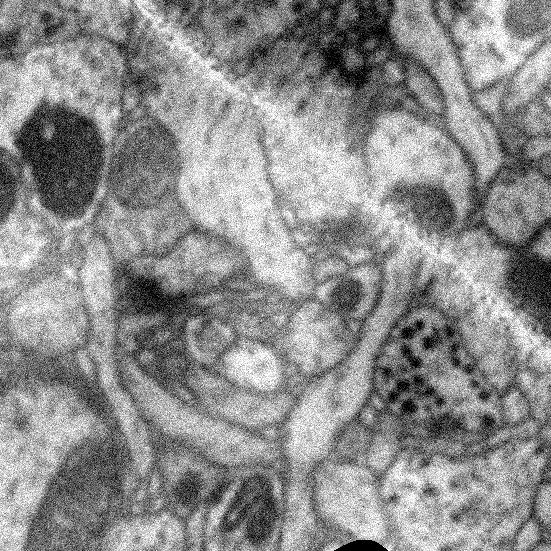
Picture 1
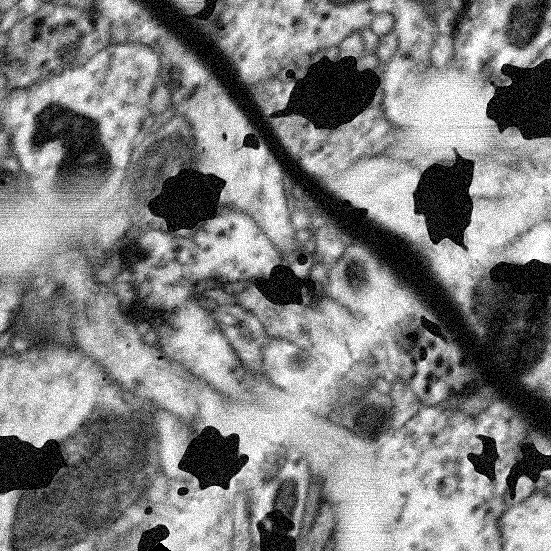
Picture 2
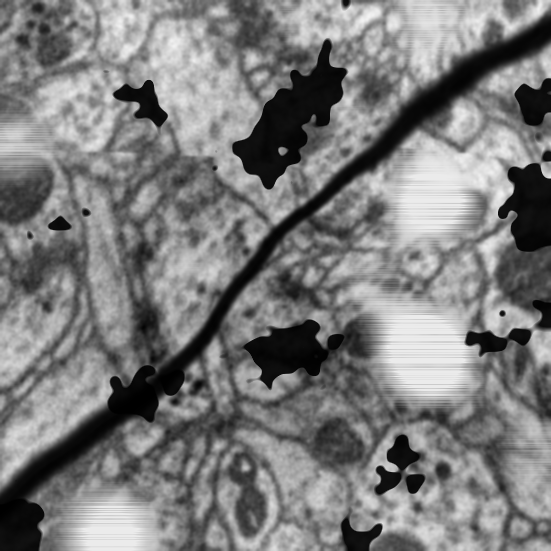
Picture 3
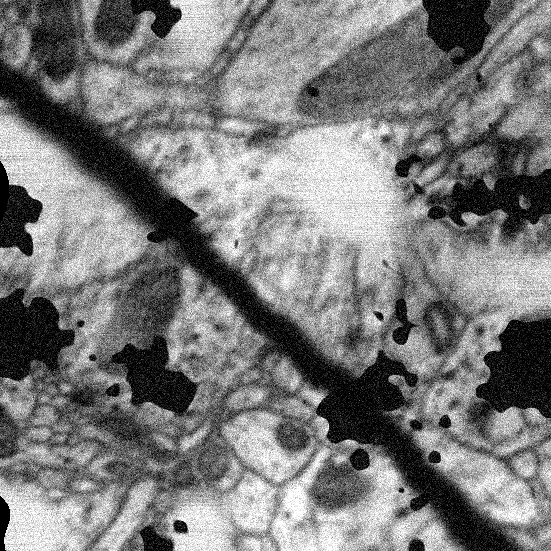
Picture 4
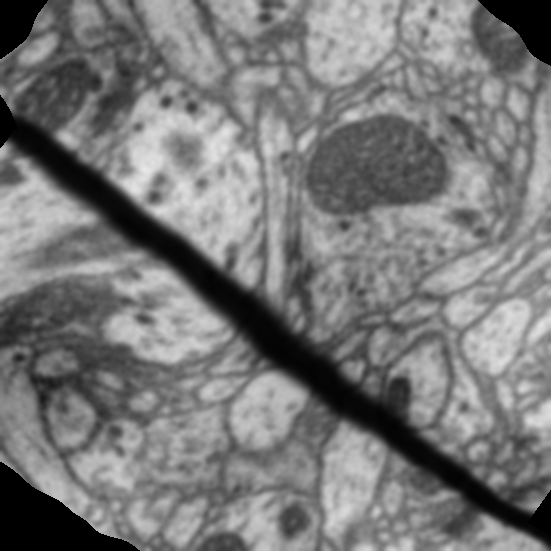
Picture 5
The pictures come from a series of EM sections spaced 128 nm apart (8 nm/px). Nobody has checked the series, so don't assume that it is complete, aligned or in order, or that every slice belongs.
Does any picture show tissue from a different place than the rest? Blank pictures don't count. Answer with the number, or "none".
none

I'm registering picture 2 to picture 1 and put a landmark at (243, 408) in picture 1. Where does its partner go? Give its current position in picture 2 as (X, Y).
(271, 392)

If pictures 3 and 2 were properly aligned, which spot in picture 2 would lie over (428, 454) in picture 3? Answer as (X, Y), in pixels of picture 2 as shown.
(442, 426)

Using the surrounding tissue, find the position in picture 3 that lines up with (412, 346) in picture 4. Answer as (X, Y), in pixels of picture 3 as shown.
(343, 419)

